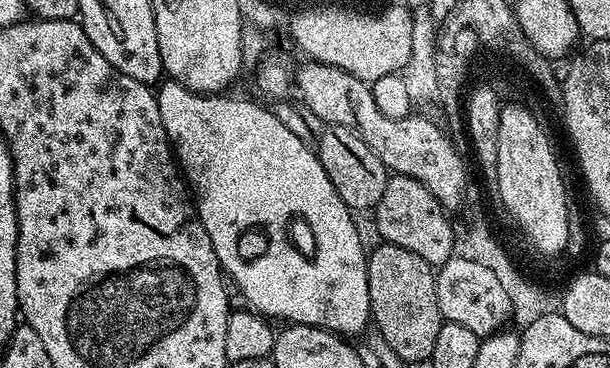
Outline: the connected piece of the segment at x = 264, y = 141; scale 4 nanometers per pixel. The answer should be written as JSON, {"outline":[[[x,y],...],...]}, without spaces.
{"outline":[[[165,79],[156,86],[157,102],[159,103],[159,119],[163,119],[163,127],[169,136],[169,143],[173,146],[175,160],[192,192],[195,194],[197,214],[207,231],[211,235],[211,247],[215,247],[215,255],[219,259],[222,270],[241,288],[241,293],[250,301],[256,312],[266,318],[282,317],[282,322],[294,325],[314,325],[320,329],[327,329],[338,335],[366,332],[365,324],[370,324],[369,292],[367,291],[367,245],[361,242],[361,233],[353,222],[354,210],[349,209],[339,199],[339,191],[327,179],[327,171],[323,171],[323,163],[317,157],[317,150],[312,144],[285,127],[276,117],[272,108],[264,109],[253,101],[240,101],[229,95],[206,95],[193,93],[177,81]]]}

